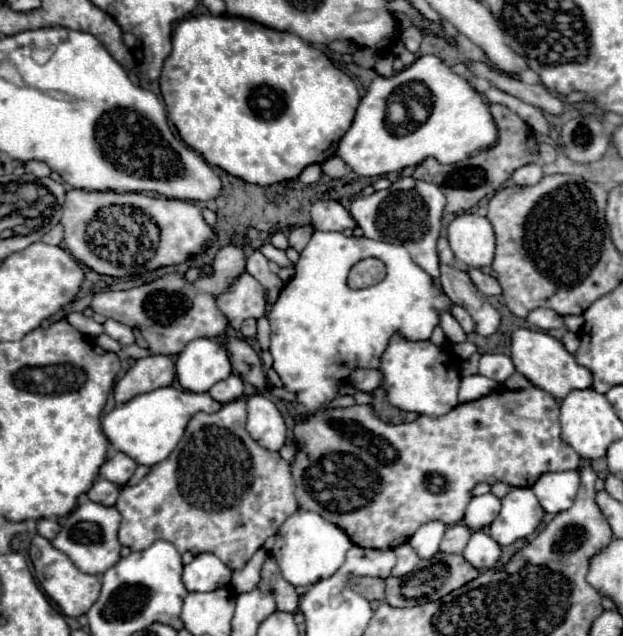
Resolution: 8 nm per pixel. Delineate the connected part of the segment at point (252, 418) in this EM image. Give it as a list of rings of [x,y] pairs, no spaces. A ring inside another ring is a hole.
[[[267,394],[247,398],[247,430],[267,450],[279,450],[287,442],[287,424]]]

